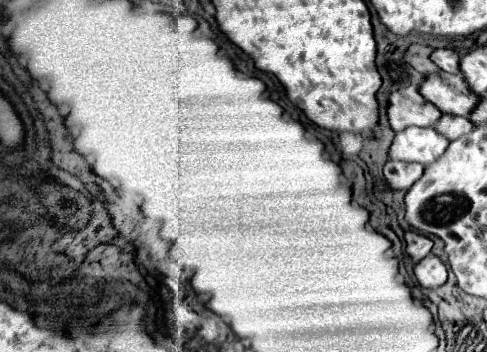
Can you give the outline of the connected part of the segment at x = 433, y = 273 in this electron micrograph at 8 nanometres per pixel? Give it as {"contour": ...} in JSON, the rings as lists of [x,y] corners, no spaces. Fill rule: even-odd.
{"contour":[[[428,254],[420,264],[416,264],[414,274],[422,288],[438,288],[446,282],[446,266],[434,254]]]}

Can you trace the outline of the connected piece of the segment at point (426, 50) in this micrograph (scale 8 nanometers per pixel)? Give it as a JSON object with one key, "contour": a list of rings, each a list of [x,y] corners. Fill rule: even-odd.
{"contour":[[[410,44],[404,52],[404,60],[414,70],[418,70],[420,74],[426,76],[428,72],[438,72],[436,64],[432,64],[432,60],[430,60],[430,52],[432,52],[432,48],[426,44]]]}

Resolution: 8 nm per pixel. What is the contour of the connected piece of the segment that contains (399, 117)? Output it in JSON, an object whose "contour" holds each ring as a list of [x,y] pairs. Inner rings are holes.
{"contour":[[[418,86],[394,90],[388,98],[388,122],[394,132],[400,132],[408,126],[434,126],[440,116],[440,110],[420,96]]]}

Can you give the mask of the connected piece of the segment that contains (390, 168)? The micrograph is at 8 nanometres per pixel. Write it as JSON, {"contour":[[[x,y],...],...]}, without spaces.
{"contour":[[[388,160],[384,164],[384,178],[392,190],[408,190],[424,172],[420,164],[404,164]]]}

